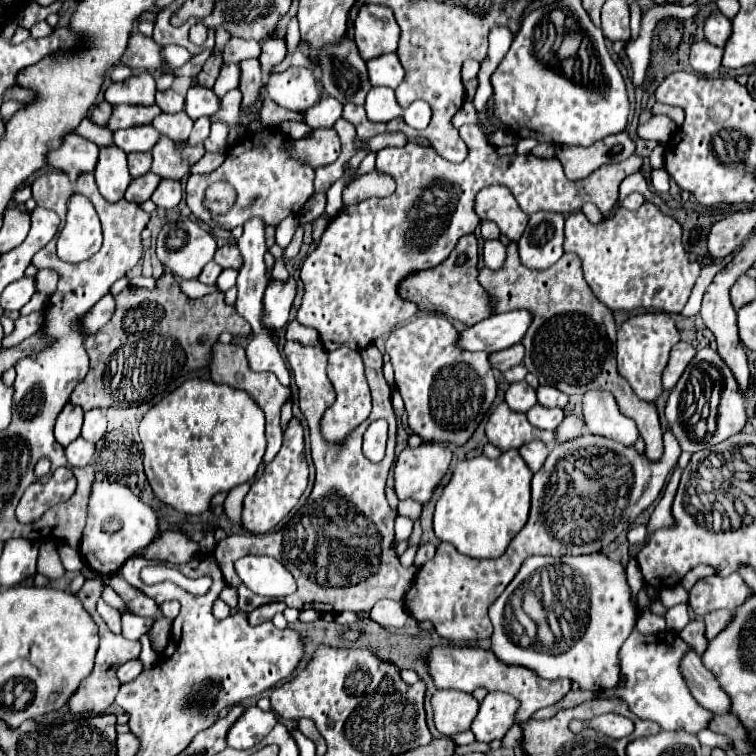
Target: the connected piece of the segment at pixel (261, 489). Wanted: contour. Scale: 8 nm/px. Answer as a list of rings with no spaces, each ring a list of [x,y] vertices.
[[[292,419],[288,423],[288,429],[284,431],[282,449],[270,461],[270,465],[266,465],[264,475],[252,483],[250,491],[244,497],[242,525],[252,533],[270,531],[298,503],[306,485],[308,485],[308,463],[304,459],[304,433],[302,433],[302,425],[298,423],[298,419]]]

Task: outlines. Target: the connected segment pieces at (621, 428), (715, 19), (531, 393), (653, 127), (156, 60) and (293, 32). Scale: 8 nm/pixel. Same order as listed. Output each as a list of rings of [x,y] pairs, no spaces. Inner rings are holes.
[[[590,391],[582,401],[584,421],[590,433],[608,437],[622,445],[634,445],[640,439],[640,433],[634,421],[620,413],[612,393],[608,391]]]
[[[720,11],[710,13],[710,17],[704,21],[704,35],[710,43],[724,47],[726,41],[730,39],[732,33],[732,23],[728,17],[724,17]]]
[[[526,381],[512,383],[506,391],[506,403],[512,411],[526,413],[528,409],[532,409],[536,405],[536,391]]]
[[[654,115],[648,123],[638,127],[638,137],[652,139],[658,143],[666,143],[672,137],[674,129],[676,129],[674,121],[670,121],[666,115]]]
[[[132,33],[126,55],[122,57],[122,63],[132,69],[144,69],[150,73],[166,67],[166,63],[160,59],[158,45],[150,37],[144,37],[138,33]]]
[[[292,19],[290,25],[288,25],[288,33],[286,33],[286,45],[288,45],[288,51],[298,51],[298,43],[300,43],[298,21]]]

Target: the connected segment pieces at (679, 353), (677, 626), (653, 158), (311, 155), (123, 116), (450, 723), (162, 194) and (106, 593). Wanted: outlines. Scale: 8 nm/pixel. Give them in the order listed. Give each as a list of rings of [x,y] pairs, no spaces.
[[[680,341],[680,343],[674,345],[674,349],[670,351],[670,361],[666,365],[666,371],[662,375],[664,389],[672,389],[678,383],[682,371],[686,369],[686,365],[692,361],[694,355],[696,355],[696,349],[690,343]]]
[[[686,603],[674,605],[672,609],[668,609],[668,613],[664,615],[664,619],[666,619],[666,629],[680,633],[680,629],[682,629],[682,627],[684,627],[684,625],[690,621],[688,605],[686,605]]]
[[[658,144],[649,156],[649,162],[653,169],[662,168],[664,166],[664,155],[666,148],[662,144]]]
[[[314,129],[310,137],[294,139],[294,149],[290,149],[298,161],[314,165],[316,169],[334,163],[340,155],[340,137],[334,129]]]
[[[116,105],[114,113],[108,121],[108,129],[118,131],[118,129],[124,129],[124,127],[148,125],[160,113],[162,111],[158,109],[158,105],[150,105],[150,107],[144,107],[144,105]]]
[[[436,691],[432,707],[436,729],[446,737],[468,731],[480,709],[478,701],[464,691]]]
[[[162,179],[156,191],[152,193],[152,201],[156,203],[156,207],[162,207],[162,209],[176,207],[180,199],[182,199],[182,189],[180,189],[180,183],[174,179]]]
[[[108,585],[106,589],[102,589],[102,599],[104,599],[108,605],[112,605],[114,609],[118,609],[118,611],[126,611],[124,601],[120,601],[120,597],[110,589],[110,585]]]

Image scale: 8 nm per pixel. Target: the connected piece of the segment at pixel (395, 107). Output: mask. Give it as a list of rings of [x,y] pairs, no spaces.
[[[372,87],[366,97],[366,113],[370,121],[390,121],[402,115],[402,109],[390,87]]]

